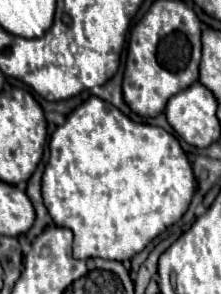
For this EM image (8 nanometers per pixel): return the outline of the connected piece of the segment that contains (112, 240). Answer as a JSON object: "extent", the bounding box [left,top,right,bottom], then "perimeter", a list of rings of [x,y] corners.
{"extent":[42,97,196,261],"perimeter":[[[90,97],[80,107],[76,107],[66,117],[66,123],[60,125],[52,133],[52,137],[50,137],[50,159],[48,159],[48,165],[46,165],[44,175],[42,175],[42,195],[44,195],[44,201],[46,201],[46,209],[48,209],[50,217],[54,219],[54,223],[58,227],[72,229],[72,233],[74,233],[74,257],[78,257],[78,259],[90,259],[90,257],[102,257],[102,259],[114,259],[114,261],[132,259],[158,233],[162,233],[166,227],[176,223],[186,213],[186,209],[188,209],[188,205],[192,201],[192,195],[194,195],[194,187],[196,187],[196,181],[194,181],[194,173],[192,173],[190,161],[188,161],[184,149],[180,147],[180,141],[172,133],[168,133],[168,131],[164,131],[162,127],[156,127],[156,125],[136,123],[130,117],[126,117],[118,107],[114,107],[112,103],[102,101],[98,97]]]}

